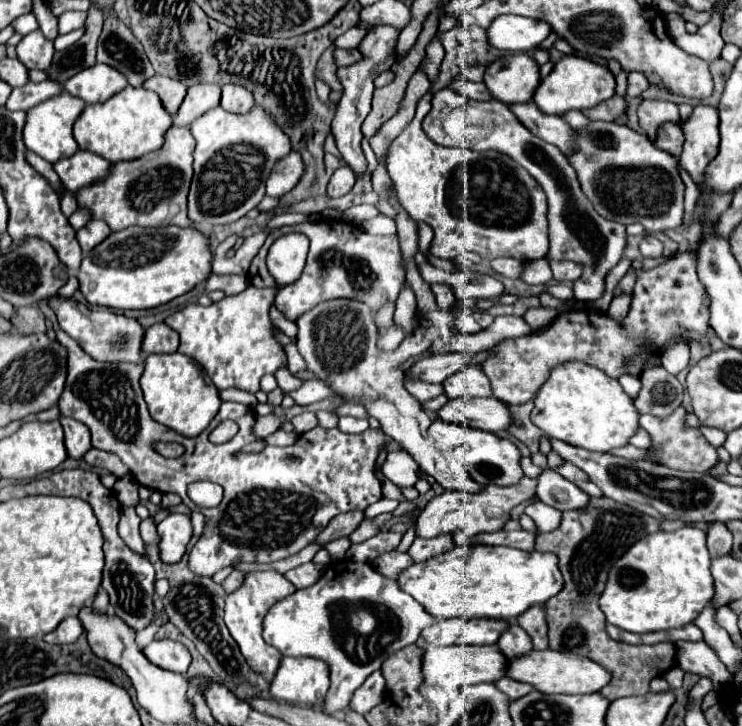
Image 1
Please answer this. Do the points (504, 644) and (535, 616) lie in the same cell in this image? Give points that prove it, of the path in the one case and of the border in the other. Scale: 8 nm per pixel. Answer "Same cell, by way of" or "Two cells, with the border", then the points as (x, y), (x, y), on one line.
Two cells, with the border (516, 621), (529, 633), (529, 636), (531, 636), (534, 649)

